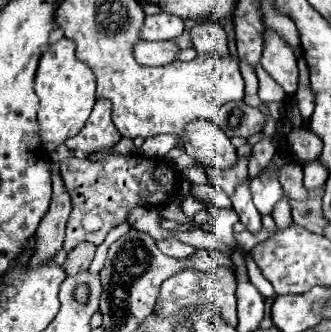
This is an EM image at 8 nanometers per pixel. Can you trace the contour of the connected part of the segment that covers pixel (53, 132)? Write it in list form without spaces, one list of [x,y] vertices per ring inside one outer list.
[[[66,37],[58,43],[50,45],[48,51],[40,57],[38,69],[36,69],[36,95],[40,97],[40,109],[38,109],[38,125],[40,125],[40,137],[44,151],[50,155],[54,153],[66,139],[80,133],[80,129],[86,125],[92,107],[96,103],[96,79],[94,73],[76,59],[74,55],[74,41],[68,41]]]

